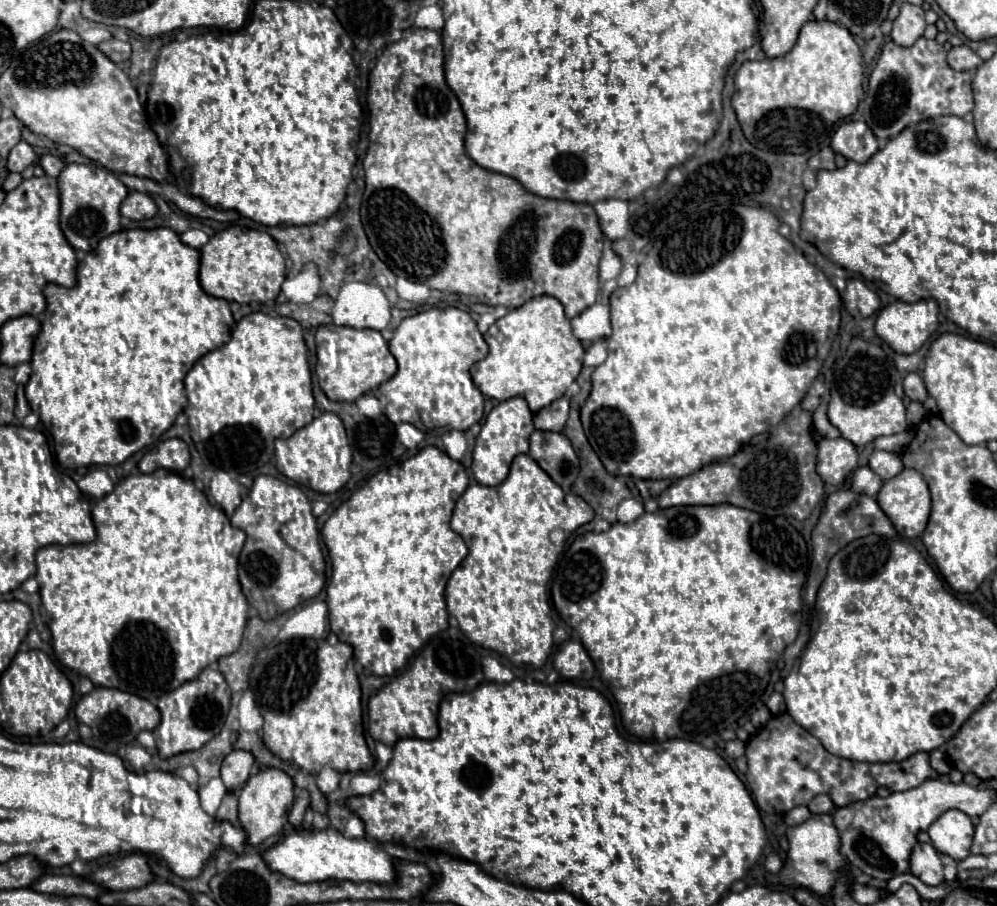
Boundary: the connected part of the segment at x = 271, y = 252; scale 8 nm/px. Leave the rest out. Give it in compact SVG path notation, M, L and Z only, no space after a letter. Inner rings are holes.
M230 226L214 234L200 248L200 286L206 294L224 298L228 302L268 302L276 300L286 278L286 262L278 242L260 230Z

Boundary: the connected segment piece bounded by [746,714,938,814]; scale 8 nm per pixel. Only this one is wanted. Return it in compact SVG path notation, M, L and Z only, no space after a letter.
M788 714L772 718L766 728L762 728L756 736L750 738L746 758L746 780L750 792L758 808L768 814L786 814L796 806L808 804L818 794L828 794L832 802L840 808L874 796L880 786L888 788L890 792L902 792L920 786L926 778L938 778L938 774L928 762L926 752L918 752L904 762L886 764L868 764L838 758L826 752L818 738L814 738L810 732L798 726Z

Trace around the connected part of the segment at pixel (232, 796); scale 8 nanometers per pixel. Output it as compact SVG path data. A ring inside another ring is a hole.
M232 790L226 792L216 816L218 816L218 820L230 820L232 824L238 822L238 796L236 796L236 792L232 792Z

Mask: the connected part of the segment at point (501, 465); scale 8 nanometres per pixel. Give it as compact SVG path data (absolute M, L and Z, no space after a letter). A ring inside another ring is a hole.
M510 398L500 402L498 406L492 408L492 412L486 416L482 430L476 438L474 446L474 462L472 462L472 472L474 478L484 484L484 486L498 486L504 482L504 478L510 472L510 464L518 454L528 452L528 440L530 434L534 432L532 424L532 412L526 404L524 398Z

